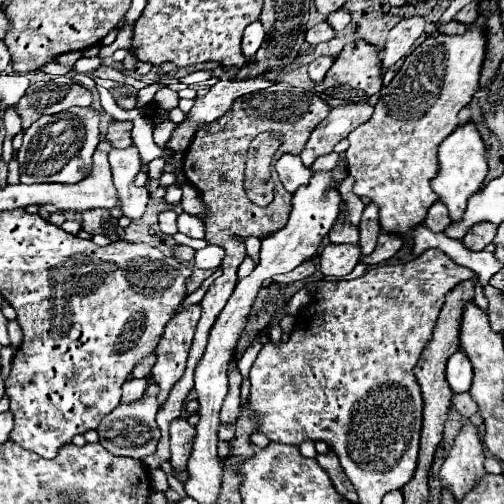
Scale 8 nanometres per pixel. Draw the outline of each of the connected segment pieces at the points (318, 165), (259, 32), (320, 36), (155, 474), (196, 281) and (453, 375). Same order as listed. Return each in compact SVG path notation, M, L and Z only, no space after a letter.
M331 152L331 153L327 154L327 155L320 156L312 164L310 169L313 172L332 170L336 166L339 158L340 158L340 155L338 153L336 153L336 152Z
M254 21L246 27L244 31L244 37L242 37L242 53L244 57L252 59L256 55L256 51L260 49L264 41L264 29L262 29L262 23L260 21Z
M326 21L314 25L314 27L308 29L308 33L306 33L306 41L308 41L310 45L326 43L326 41L330 41L332 37L334 37L334 31L332 31L332 27L330 27Z
M160 468L150 472L150 483L153 488L163 492L169 488L167 476Z
M194 269L192 273L192 281L188 281L188 291L196 291L196 287L200 287L216 269Z
M456 351L448 359L446 377L448 377L448 383L450 383L454 393L462 393L462 391L470 389L470 385L472 385L472 363L464 351Z

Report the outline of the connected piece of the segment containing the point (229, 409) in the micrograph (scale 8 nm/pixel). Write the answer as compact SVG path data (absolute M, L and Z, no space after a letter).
M236 361L230 363L230 391L226 395L226 401L222 405L222 425L228 423L236 423L238 415L240 415L240 385L242 385L242 377L236 369Z

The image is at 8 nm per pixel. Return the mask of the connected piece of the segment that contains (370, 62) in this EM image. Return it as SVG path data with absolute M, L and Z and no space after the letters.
M362 39L348 43L336 57L336 61L330 67L330 71L326 73L324 81L318 83L314 89L320 95L338 97L348 103L360 103L360 101L370 99L374 93L378 93L382 89L382 63L378 57L378 49L372 43L362 41Z

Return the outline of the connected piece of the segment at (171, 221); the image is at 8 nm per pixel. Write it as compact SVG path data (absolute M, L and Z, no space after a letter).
M166 209L166 211L162 211L160 215L158 215L158 225L160 225L160 231L162 233L166 233L166 235L174 235L178 229L176 229L176 213L174 211L170 211L170 209Z

